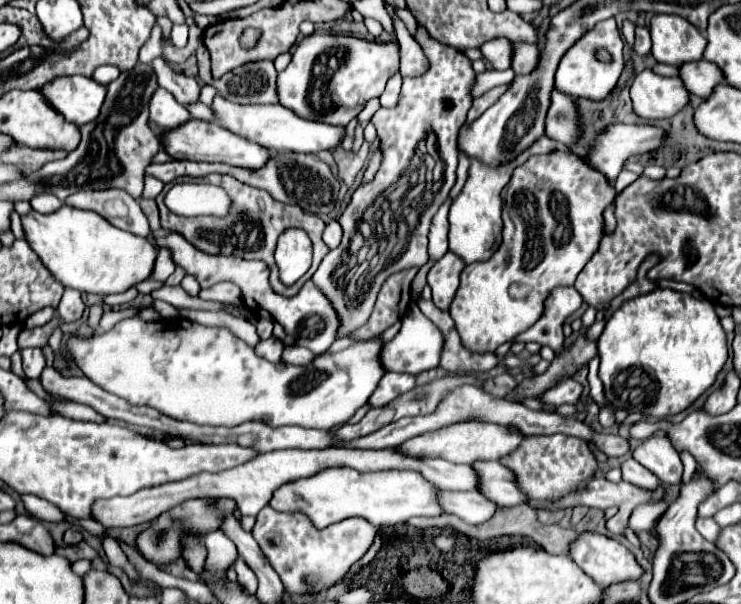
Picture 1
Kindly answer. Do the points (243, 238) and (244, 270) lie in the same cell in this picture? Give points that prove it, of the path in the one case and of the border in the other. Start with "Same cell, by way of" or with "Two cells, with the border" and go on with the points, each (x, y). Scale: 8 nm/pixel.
Two cells, with the border (189, 242), (199, 251), (207, 253), (207, 255), (234, 255), (246, 260), (264, 261), (269, 266), (270, 284), (275, 293), (283, 297), (292, 297)

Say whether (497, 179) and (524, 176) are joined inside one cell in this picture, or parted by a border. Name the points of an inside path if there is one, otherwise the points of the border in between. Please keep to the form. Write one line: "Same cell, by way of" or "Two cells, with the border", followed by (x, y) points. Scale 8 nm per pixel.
Two cells, with the border (501, 234), (500, 232), (504, 227), (502, 218), (503, 192), (507, 183), (511, 180), (514, 170), (535, 155), (552, 153), (553, 151), (572, 152)

